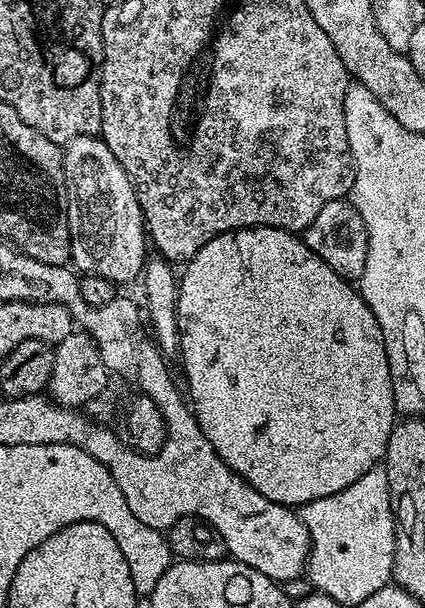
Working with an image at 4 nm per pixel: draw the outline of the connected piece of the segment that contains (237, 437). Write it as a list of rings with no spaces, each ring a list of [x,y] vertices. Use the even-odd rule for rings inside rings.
[[[246,227],[244,231],[230,231],[213,237],[181,271],[179,284],[179,349],[183,355],[183,371],[187,374],[186,394],[195,412],[195,420],[201,425],[201,433],[213,445],[213,449],[225,461],[230,471],[240,475],[257,493],[269,497],[269,501],[283,503],[292,509],[302,508],[314,499],[341,493],[357,477],[369,473],[387,454],[387,442],[397,422],[395,394],[389,373],[389,357],[385,353],[385,341],[373,309],[348,280],[343,279],[313,249],[309,249],[298,234],[278,231],[272,227]],[[323,439],[331,439],[331,459],[314,459],[311,451],[323,447]]]

